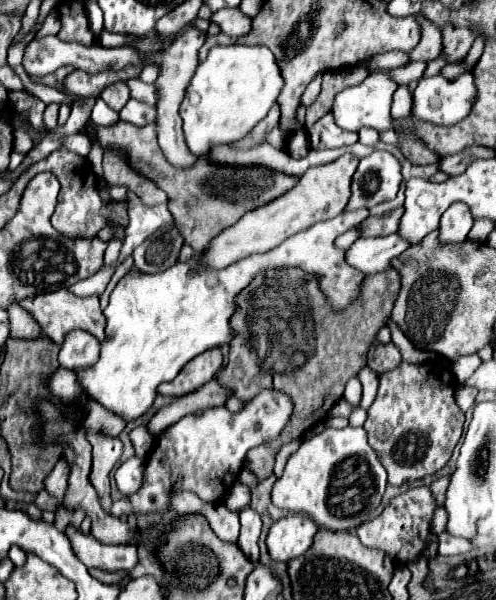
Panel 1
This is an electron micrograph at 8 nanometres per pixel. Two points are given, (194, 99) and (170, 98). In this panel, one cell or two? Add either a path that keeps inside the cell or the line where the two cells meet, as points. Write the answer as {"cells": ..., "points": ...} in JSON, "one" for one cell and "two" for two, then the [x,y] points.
{"cells":"two","points":[[198,63],[179,110],[186,145],[194,154]]}

